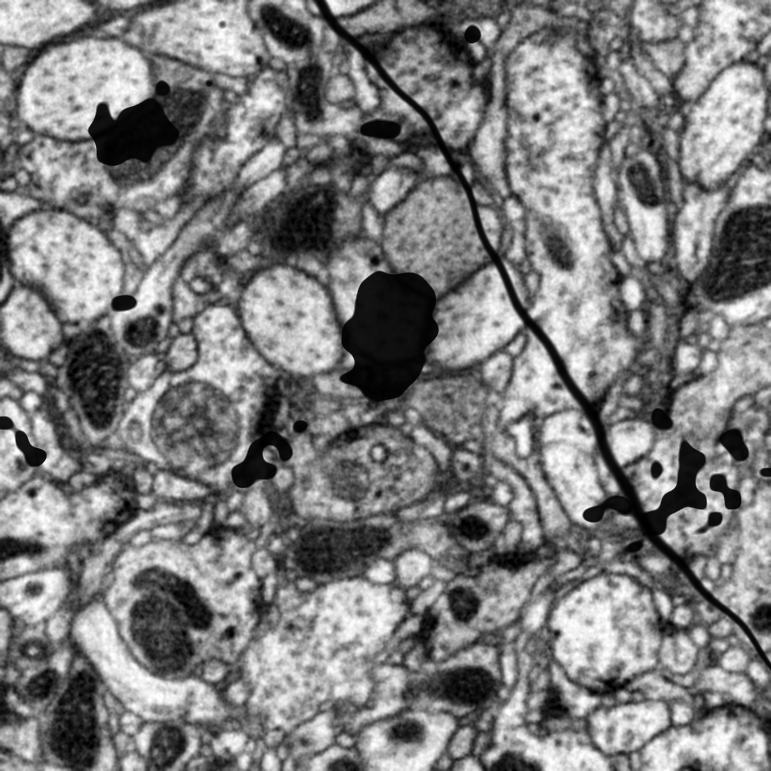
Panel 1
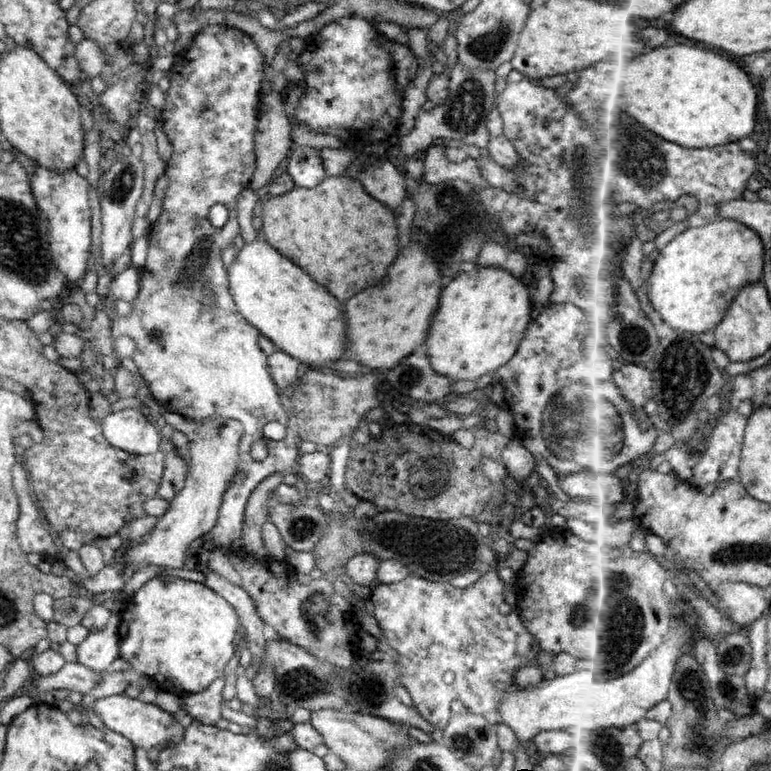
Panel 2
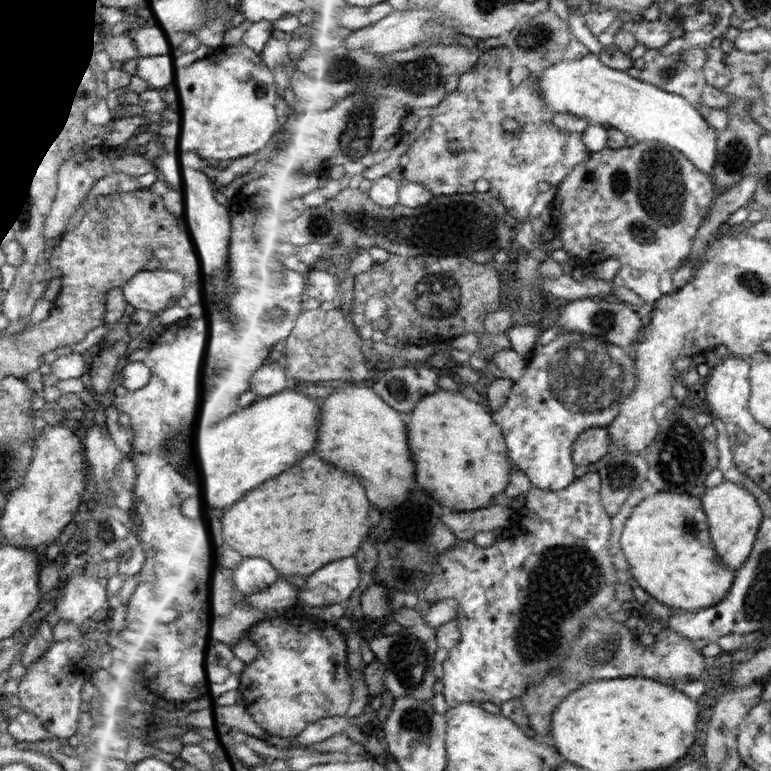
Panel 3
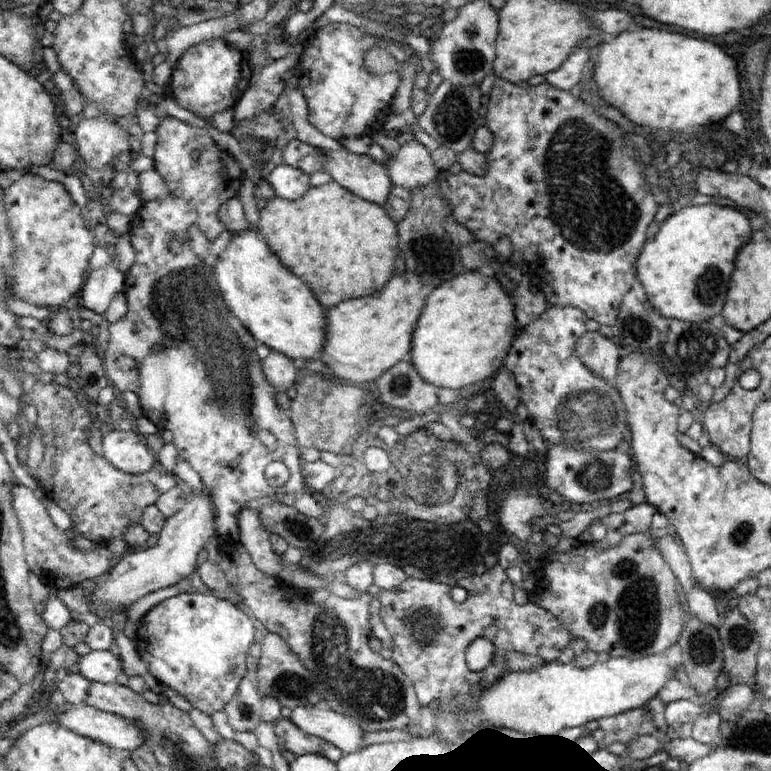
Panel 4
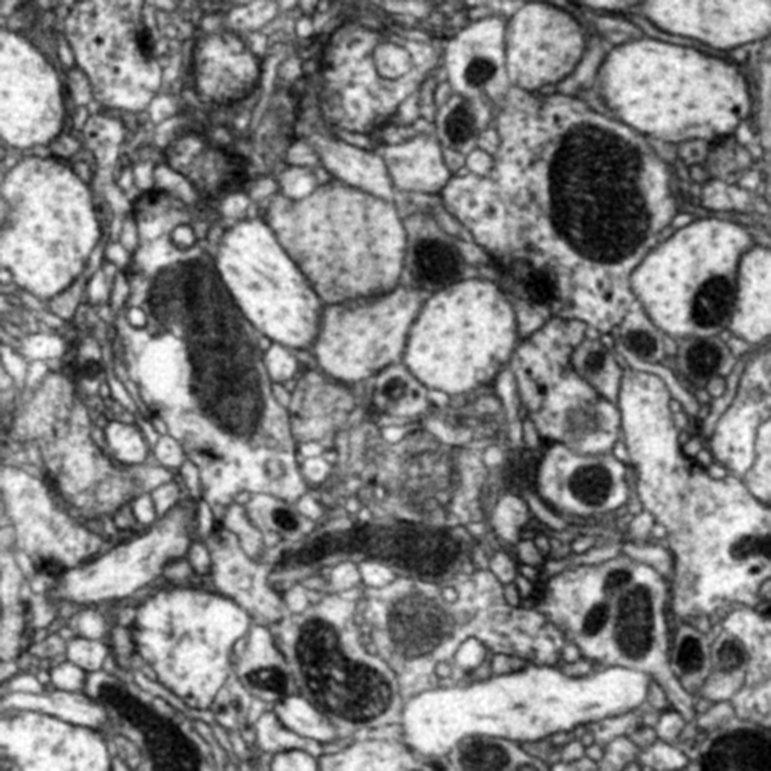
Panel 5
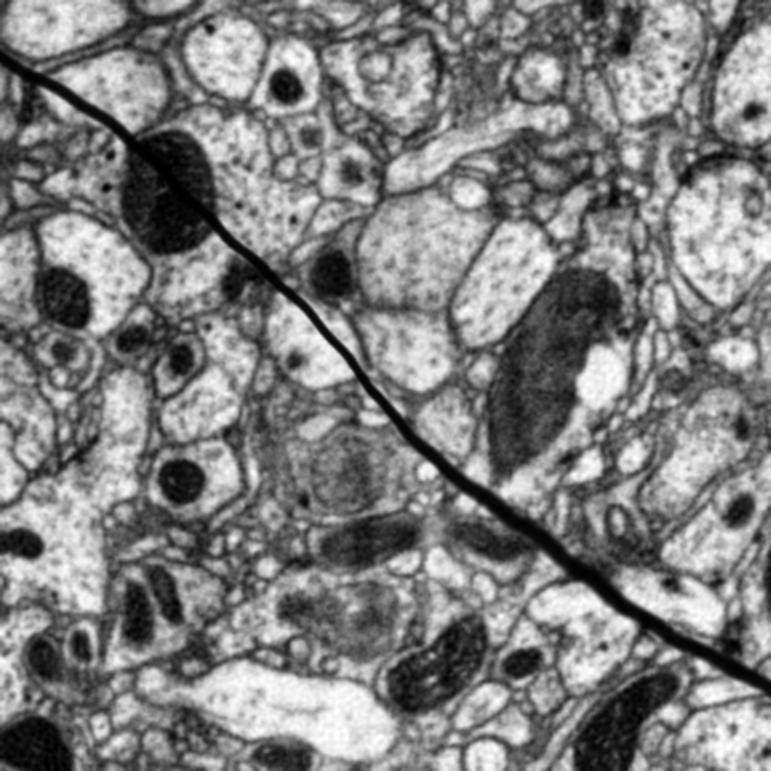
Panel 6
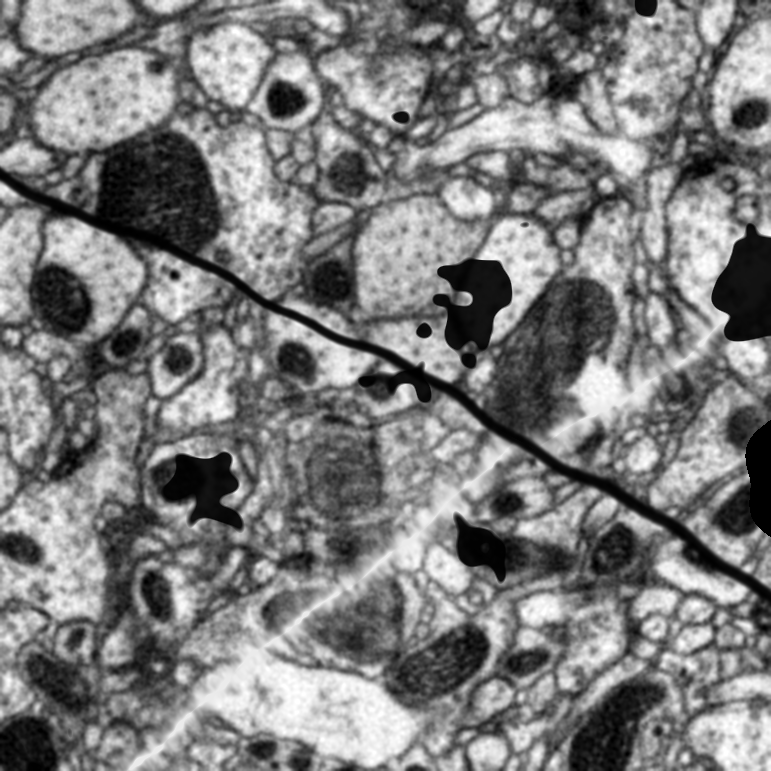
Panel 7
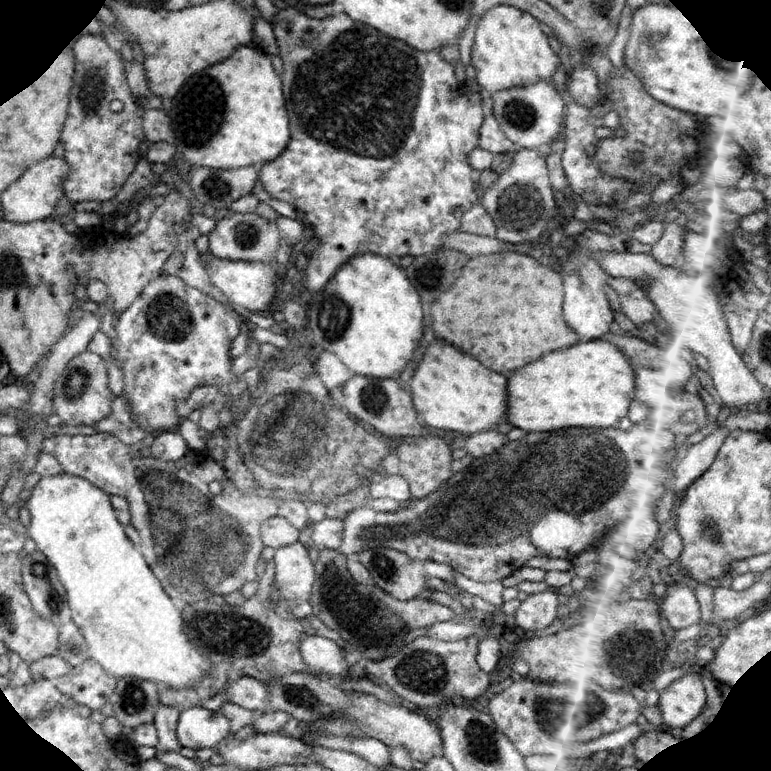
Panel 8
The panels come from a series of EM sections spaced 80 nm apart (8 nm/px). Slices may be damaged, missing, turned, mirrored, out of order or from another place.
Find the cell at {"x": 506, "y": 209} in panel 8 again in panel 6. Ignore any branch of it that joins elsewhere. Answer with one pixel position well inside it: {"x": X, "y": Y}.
{"x": 348, "y": 172}

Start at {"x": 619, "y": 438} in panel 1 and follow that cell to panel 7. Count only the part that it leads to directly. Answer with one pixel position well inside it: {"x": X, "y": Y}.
{"x": 644, "y": 456}

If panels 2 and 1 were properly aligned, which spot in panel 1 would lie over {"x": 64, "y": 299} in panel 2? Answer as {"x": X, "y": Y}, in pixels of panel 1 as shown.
{"x": 701, "y": 307}

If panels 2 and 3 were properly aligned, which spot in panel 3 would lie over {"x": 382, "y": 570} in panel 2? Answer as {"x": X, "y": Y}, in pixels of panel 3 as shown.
{"x": 410, "y": 196}

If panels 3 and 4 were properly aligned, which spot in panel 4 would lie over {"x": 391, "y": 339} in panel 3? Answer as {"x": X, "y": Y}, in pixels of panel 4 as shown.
{"x": 393, "y": 431}

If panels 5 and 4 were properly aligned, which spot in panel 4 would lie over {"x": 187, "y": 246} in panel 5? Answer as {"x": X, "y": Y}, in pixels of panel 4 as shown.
{"x": 181, "y": 255}

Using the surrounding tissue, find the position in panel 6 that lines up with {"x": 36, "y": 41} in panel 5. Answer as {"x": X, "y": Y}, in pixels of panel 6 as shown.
{"x": 732, "y": 44}

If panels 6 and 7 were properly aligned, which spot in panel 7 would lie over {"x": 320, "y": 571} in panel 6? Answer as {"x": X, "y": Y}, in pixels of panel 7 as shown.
{"x": 316, "y": 573}

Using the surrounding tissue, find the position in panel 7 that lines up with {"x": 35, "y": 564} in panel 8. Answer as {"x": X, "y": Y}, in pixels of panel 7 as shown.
{"x": 256, "y": 746}

